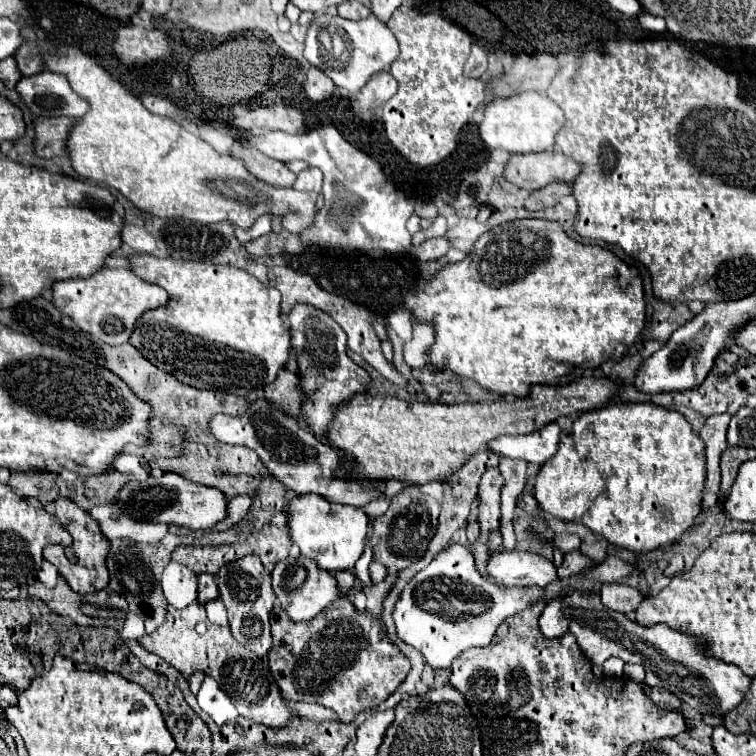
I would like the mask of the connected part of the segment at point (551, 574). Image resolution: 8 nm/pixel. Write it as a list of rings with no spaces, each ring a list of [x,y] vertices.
[[[509,550],[497,552],[487,564],[487,572],[503,586],[539,586],[545,588],[559,580],[553,562],[541,554]]]

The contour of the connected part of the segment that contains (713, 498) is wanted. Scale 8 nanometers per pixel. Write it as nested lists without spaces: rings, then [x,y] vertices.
[[[715,414],[715,416],[709,416],[699,430],[699,436],[705,442],[705,454],[707,454],[707,480],[703,490],[703,512],[697,516],[697,524],[705,520],[709,508],[717,506],[717,494],[719,494],[719,482],[721,482],[719,460],[721,460],[721,454],[727,450],[725,434],[727,434],[729,420],[731,420],[731,414]]]

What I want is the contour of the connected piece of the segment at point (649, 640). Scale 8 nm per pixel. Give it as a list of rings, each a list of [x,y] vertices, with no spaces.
[[[569,594],[563,600],[555,598],[547,602],[539,618],[539,628],[547,638],[559,638],[565,632],[573,632],[591,664],[603,664],[607,658],[619,656],[625,662],[645,666],[647,686],[663,686],[671,690],[701,714],[723,716],[735,710],[753,680],[733,664],[703,658],[703,654],[695,650],[695,642],[691,642],[691,638],[685,634],[675,634],[675,630],[669,626],[643,628],[637,622],[631,622],[627,616],[607,610],[599,598],[587,598],[587,594]]]

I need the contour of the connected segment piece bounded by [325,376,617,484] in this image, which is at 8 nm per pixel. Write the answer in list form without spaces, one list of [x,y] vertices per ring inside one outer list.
[[[583,376],[577,382],[565,384],[565,386],[533,386],[529,396],[517,398],[517,400],[495,400],[495,402],[467,402],[467,404],[453,404],[445,406],[441,402],[411,402],[407,406],[407,400],[393,398],[393,396],[381,396],[381,394],[357,394],[351,398],[351,402],[341,404],[333,420],[327,426],[325,438],[329,440],[331,446],[349,452],[351,456],[361,462],[365,468],[367,478],[371,480],[405,480],[409,484],[427,484],[431,480],[445,480],[449,478],[463,462],[473,456],[475,452],[481,452],[487,448],[487,442],[503,436],[503,434],[531,434],[539,430],[541,426],[555,422],[563,414],[573,414],[573,412],[585,412],[593,410],[597,406],[605,406],[607,402],[613,400],[617,392],[617,386],[607,380],[607,378],[591,378]]]

